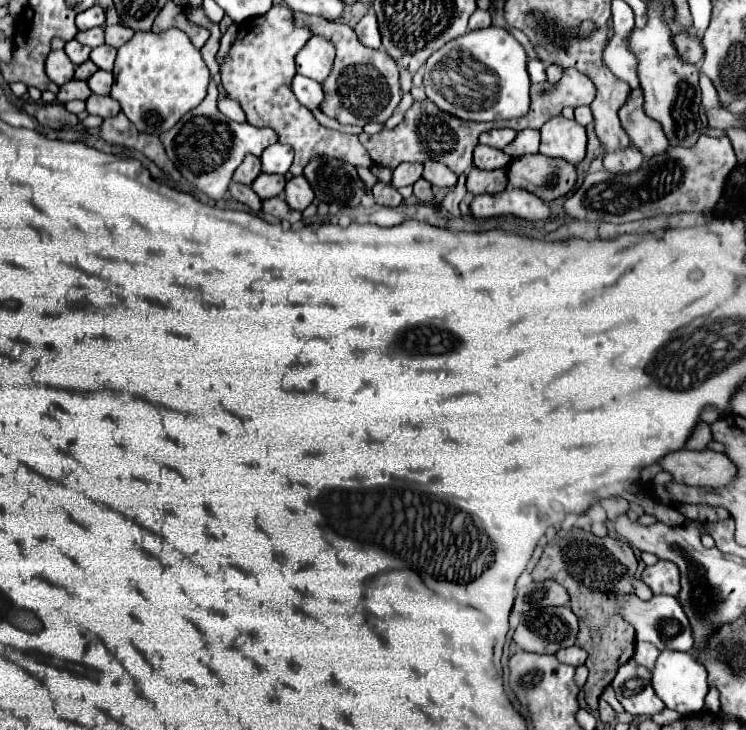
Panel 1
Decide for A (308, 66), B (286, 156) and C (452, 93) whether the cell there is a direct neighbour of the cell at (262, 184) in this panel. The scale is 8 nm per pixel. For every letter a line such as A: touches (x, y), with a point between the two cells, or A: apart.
A: apart
B: touches (272, 173)
C: apart

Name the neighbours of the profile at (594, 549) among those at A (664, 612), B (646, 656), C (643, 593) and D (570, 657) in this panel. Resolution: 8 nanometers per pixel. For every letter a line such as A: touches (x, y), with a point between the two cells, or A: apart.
A: touches (623, 616)
B: touches (634, 649)
C: touches (632, 584)
D: touches (584, 650)

